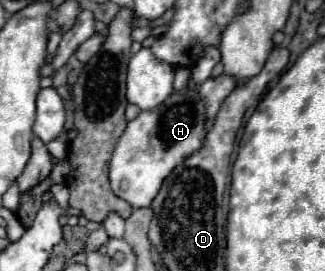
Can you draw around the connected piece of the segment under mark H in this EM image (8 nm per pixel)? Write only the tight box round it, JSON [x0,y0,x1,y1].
[110,85,204,209]

